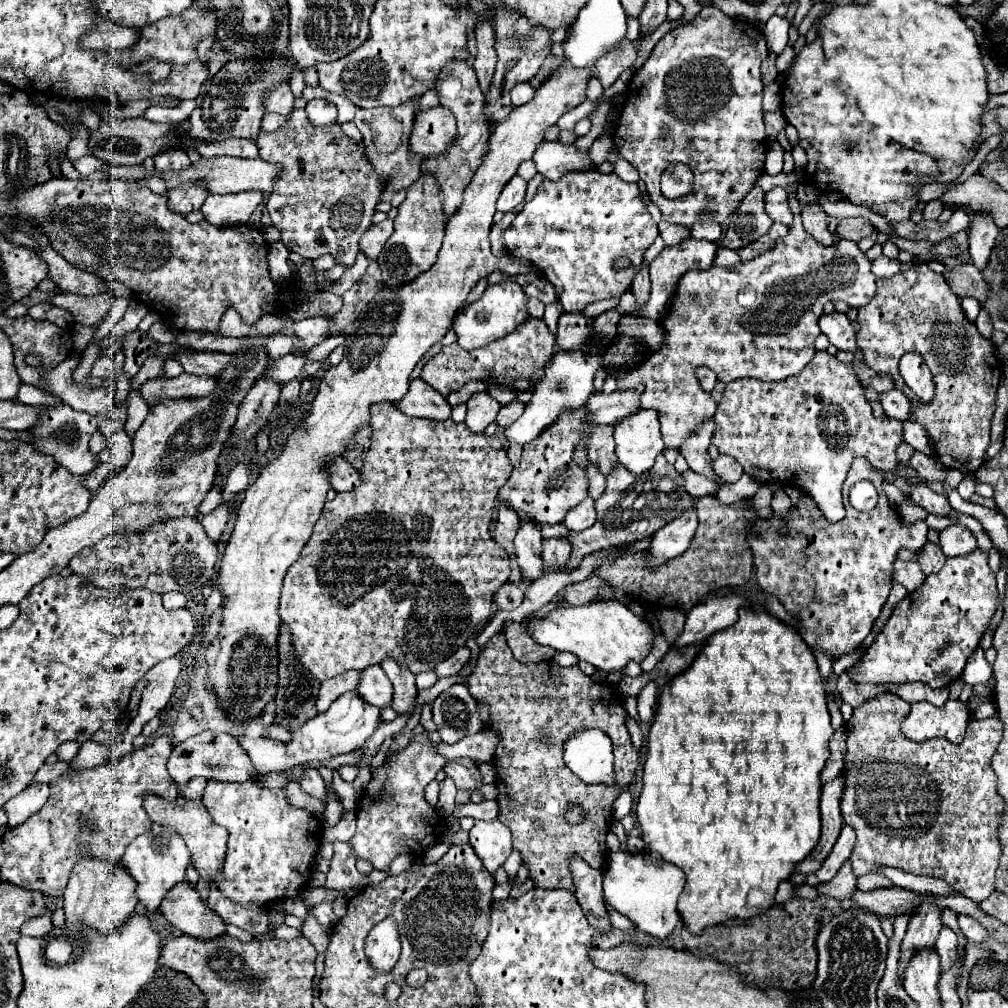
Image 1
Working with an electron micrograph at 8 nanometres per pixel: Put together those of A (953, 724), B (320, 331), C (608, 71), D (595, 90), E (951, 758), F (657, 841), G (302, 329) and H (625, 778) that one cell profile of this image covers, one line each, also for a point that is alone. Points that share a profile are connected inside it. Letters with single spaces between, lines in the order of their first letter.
A
B G
C
D
E
F
H

